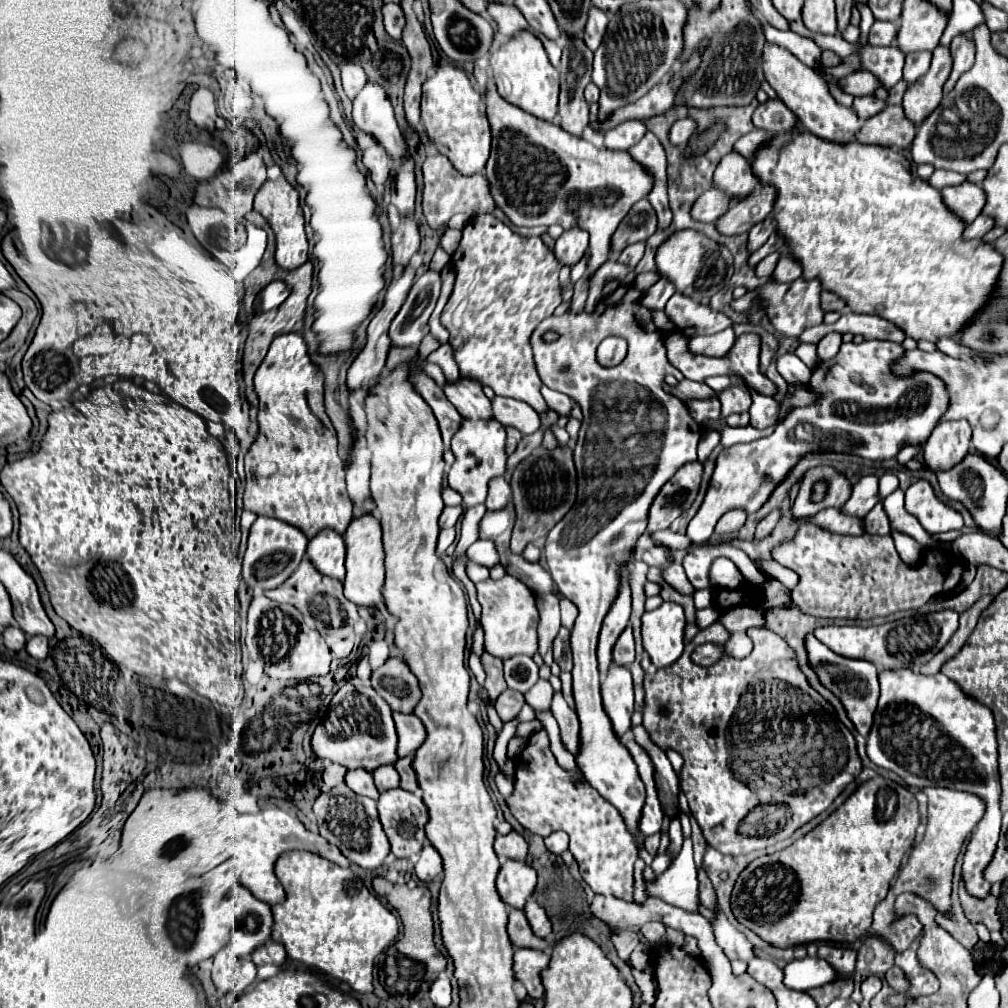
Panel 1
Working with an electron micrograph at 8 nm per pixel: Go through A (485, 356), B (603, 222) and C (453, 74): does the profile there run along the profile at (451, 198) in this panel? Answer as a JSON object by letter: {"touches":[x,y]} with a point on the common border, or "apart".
{"A":{"touches":[480,213]},"B":{"touches":[489,190]},"C":{"touches":[455,166]}}

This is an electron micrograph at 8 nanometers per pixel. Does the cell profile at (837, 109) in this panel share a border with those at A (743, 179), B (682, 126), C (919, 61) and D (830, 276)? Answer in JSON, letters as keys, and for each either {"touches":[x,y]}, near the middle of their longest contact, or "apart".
{"A":"apart","B":"apart","C":"apart","D":{"touches":[827,140]}}

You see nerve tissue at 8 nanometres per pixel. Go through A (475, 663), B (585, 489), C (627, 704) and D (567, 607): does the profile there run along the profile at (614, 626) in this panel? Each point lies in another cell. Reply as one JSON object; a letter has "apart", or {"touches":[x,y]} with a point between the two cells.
{"A":"apart","B":{"touches":[603,620]},"C":{"touches":[607,670]},"D":"apart"}

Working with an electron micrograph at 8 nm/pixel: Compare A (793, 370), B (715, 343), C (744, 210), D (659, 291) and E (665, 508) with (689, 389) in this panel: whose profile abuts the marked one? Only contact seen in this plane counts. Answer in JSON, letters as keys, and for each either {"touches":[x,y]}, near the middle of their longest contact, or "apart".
{"A":"apart","B":"apart","C":"apart","D":"apart","E":"apart"}

